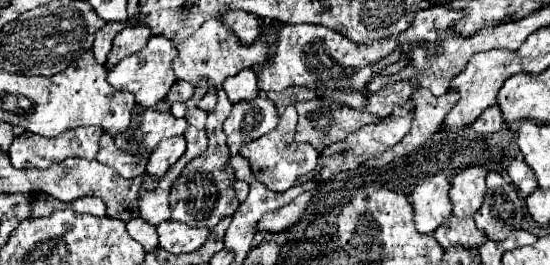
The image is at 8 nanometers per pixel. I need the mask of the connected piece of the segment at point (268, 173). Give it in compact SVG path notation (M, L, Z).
M288 105L284 115L280 117L278 127L274 131L266 133L266 135L250 141L250 143L246 143L246 147L242 147L242 151L240 151L240 155L250 161L254 177L258 181L262 181L272 191L286 191L286 189L290 189L294 185L296 177L308 175L310 171L316 169L318 151L312 145L308 145L308 143L296 143L294 141L296 121L298 121L296 109L294 109L294 105Z

